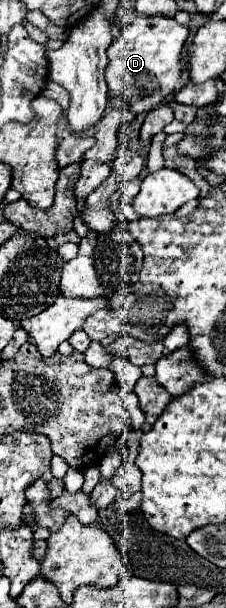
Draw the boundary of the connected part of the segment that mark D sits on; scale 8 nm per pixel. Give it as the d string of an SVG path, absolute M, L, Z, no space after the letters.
M137 16L123 28L121 36L109 46L109 64L105 78L109 84L109 100L115 108L129 108L135 114L149 112L175 94L183 72L183 46L189 38L189 28L175 22L171 16Z

